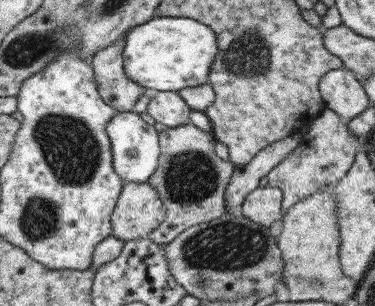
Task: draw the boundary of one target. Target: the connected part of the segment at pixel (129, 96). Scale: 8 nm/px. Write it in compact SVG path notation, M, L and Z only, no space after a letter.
M125 34L92 55L92 68L99 98L115 112L131 112L143 93L148 93L123 73L122 45Z

